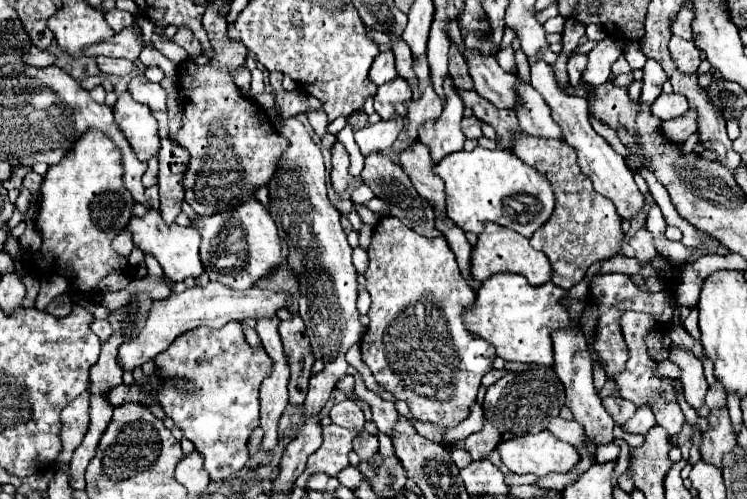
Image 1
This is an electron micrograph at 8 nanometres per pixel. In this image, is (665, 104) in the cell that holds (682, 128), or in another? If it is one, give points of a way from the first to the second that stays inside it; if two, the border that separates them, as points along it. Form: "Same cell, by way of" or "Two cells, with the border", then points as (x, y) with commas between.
Two cells, with the border (663, 122), (684, 116), (689, 111), (689, 108)

